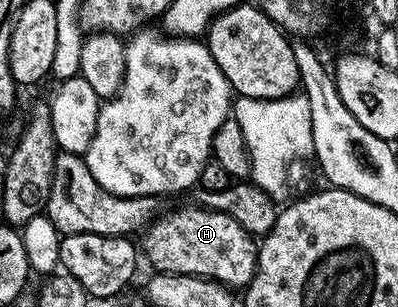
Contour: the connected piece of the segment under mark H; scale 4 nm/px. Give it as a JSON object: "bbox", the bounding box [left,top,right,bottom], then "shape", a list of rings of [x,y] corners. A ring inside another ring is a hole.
{"bbox":[141,204,258,288],"shape":[[[197,204],[169,210],[159,214],[141,235],[145,261],[147,258],[155,271],[211,278],[231,288],[250,285],[258,263],[258,246],[239,222],[224,212],[207,210]]]}

